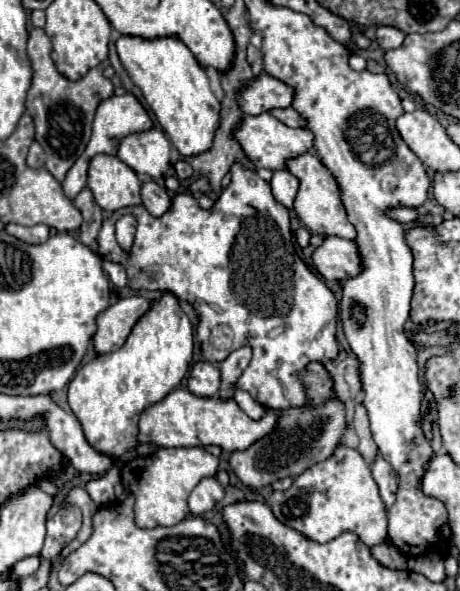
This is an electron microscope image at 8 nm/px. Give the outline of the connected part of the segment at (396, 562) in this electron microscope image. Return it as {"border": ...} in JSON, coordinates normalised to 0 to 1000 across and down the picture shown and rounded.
{"border":[[[830,917],[804,927],[809,941],[839,961],[861,961],[861,964],[878,964],[883,961],[883,944],[870,937],[870,931],[861,931],[861,924],[852,924],[848,917]]]}

